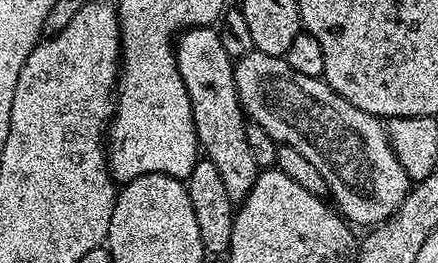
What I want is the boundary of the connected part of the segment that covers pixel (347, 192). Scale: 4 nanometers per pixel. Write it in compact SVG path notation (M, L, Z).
M256 49L248 51L242 59L234 62L233 76L241 110L252 122L267 129L267 133L271 133L278 145L295 149L302 157L307 157L307 161L311 161L311 165L315 165L319 173L323 173L323 181L327 181L329 195L336 210L350 224L362 223L362 228L372 228L383 220L390 219L399 205L403 205L411 181L391 149L385 123L376 115L355 109L351 101L339 97L339 93L331 90L324 78L303 77L303 73L295 73L284 57L279 55L268 55Z

